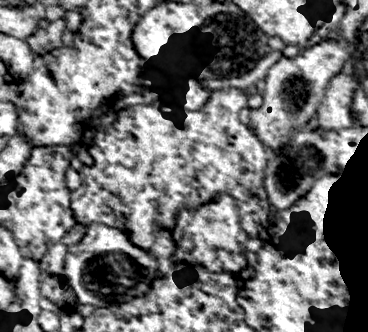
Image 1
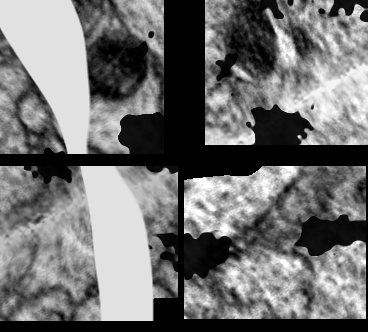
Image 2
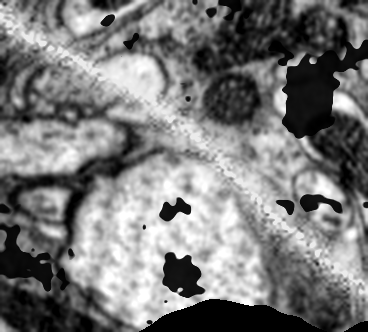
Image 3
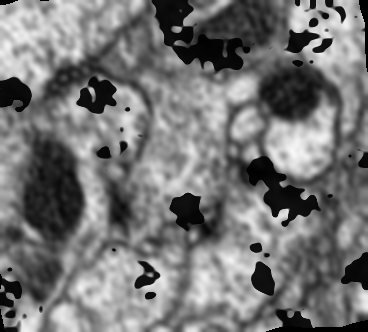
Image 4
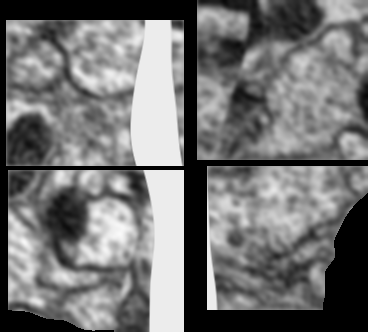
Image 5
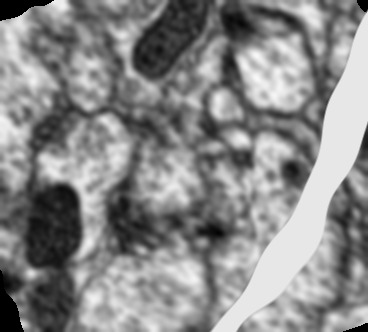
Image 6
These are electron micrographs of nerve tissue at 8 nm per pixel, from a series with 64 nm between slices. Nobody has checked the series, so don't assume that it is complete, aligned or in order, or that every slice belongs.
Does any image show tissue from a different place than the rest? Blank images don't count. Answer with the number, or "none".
3

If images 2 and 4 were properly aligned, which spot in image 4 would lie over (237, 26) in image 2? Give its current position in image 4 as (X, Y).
(40, 190)

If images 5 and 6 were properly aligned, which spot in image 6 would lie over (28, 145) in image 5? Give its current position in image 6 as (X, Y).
(160, 48)

